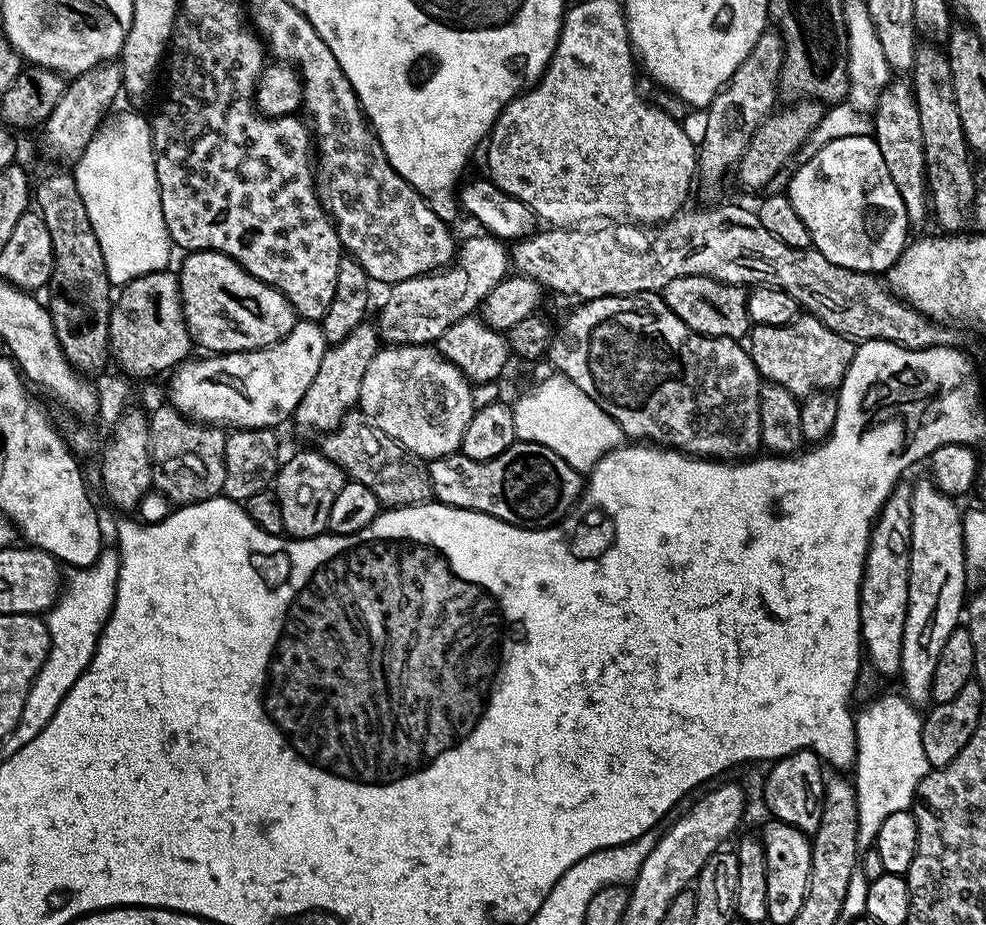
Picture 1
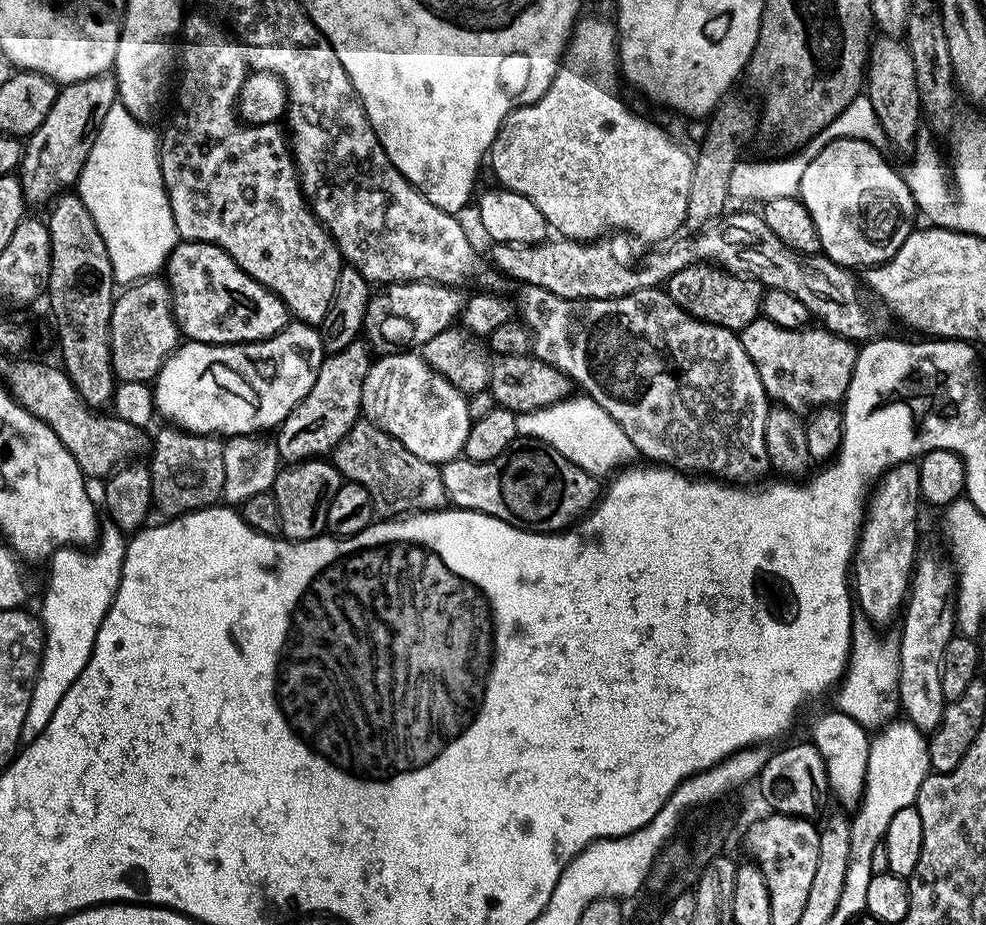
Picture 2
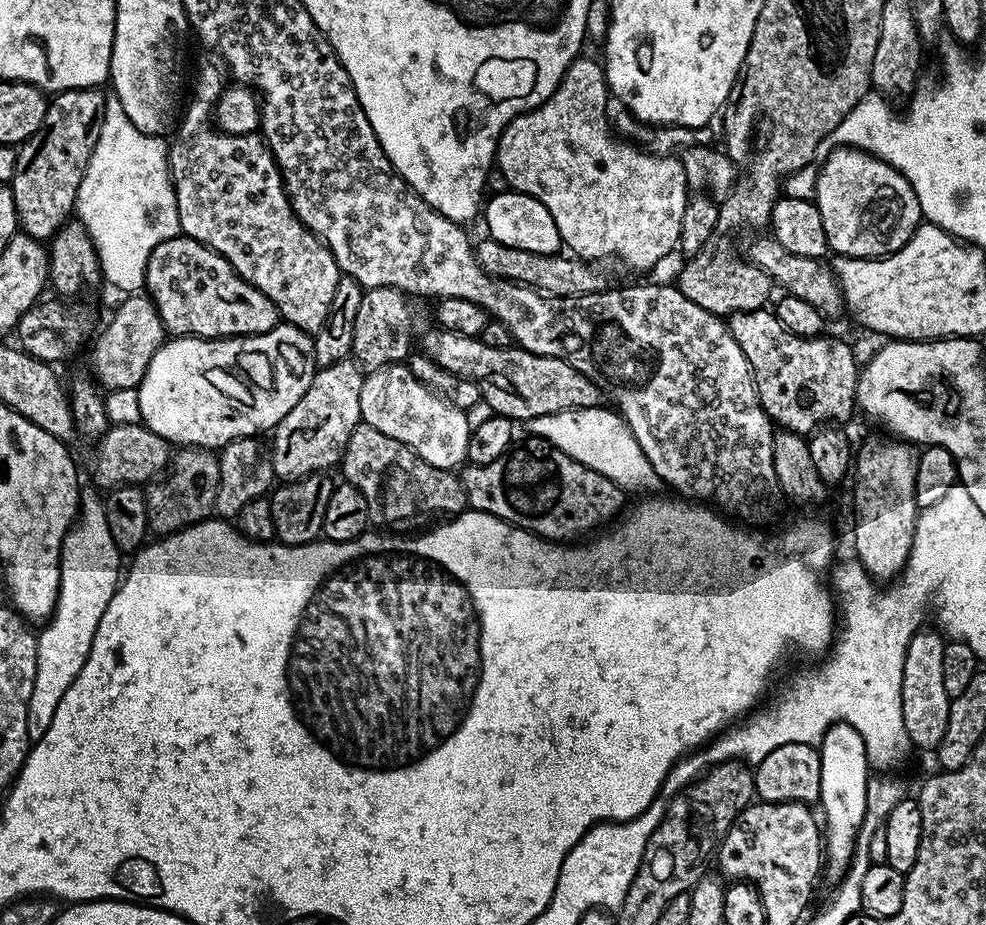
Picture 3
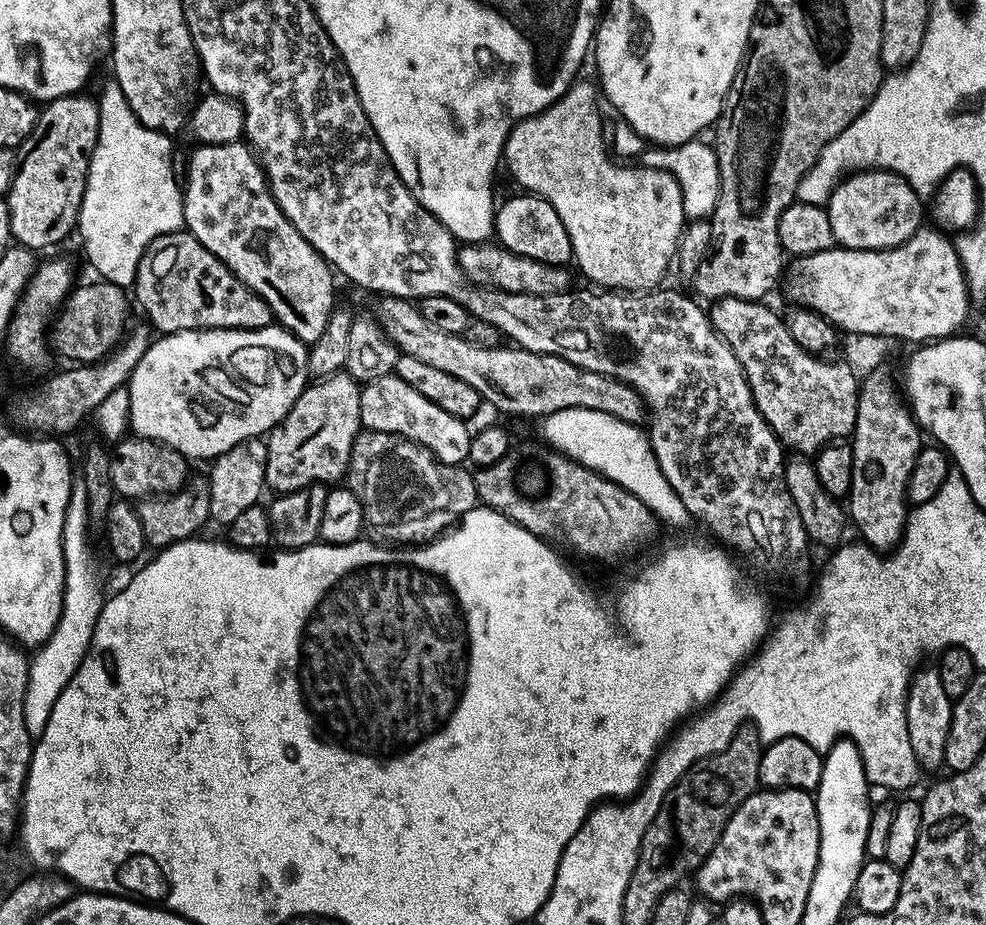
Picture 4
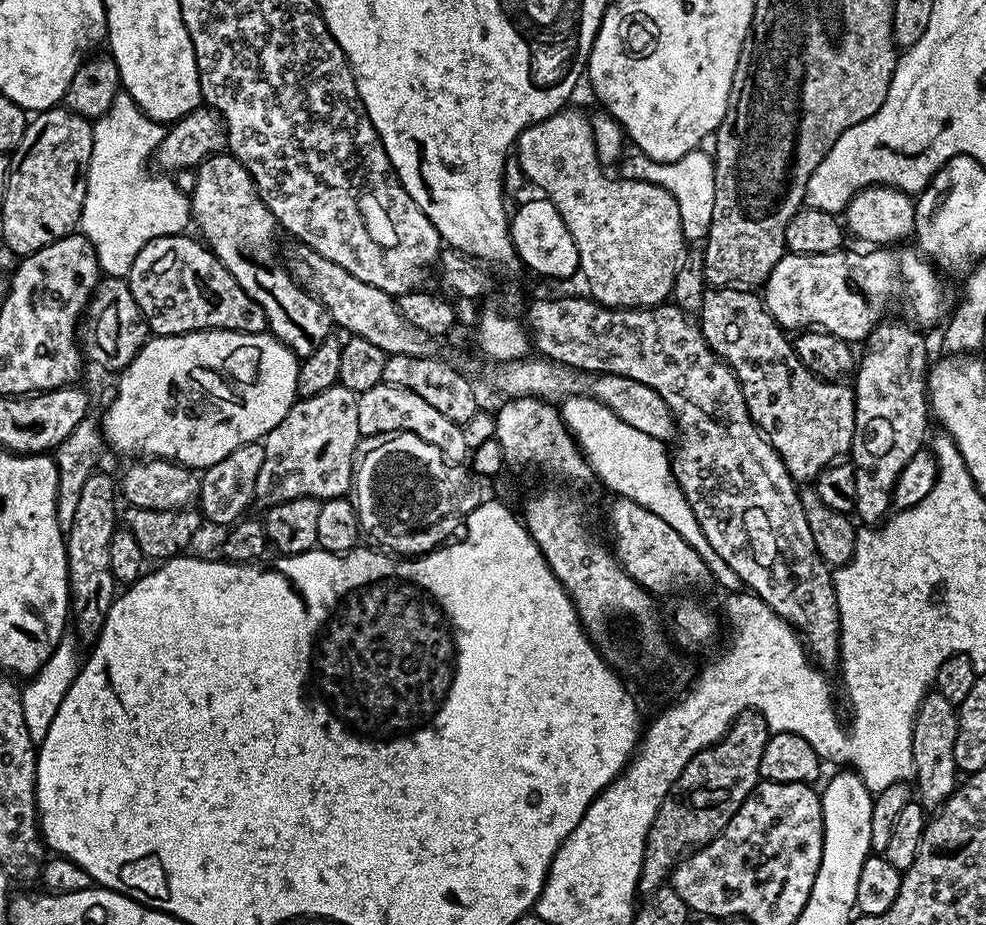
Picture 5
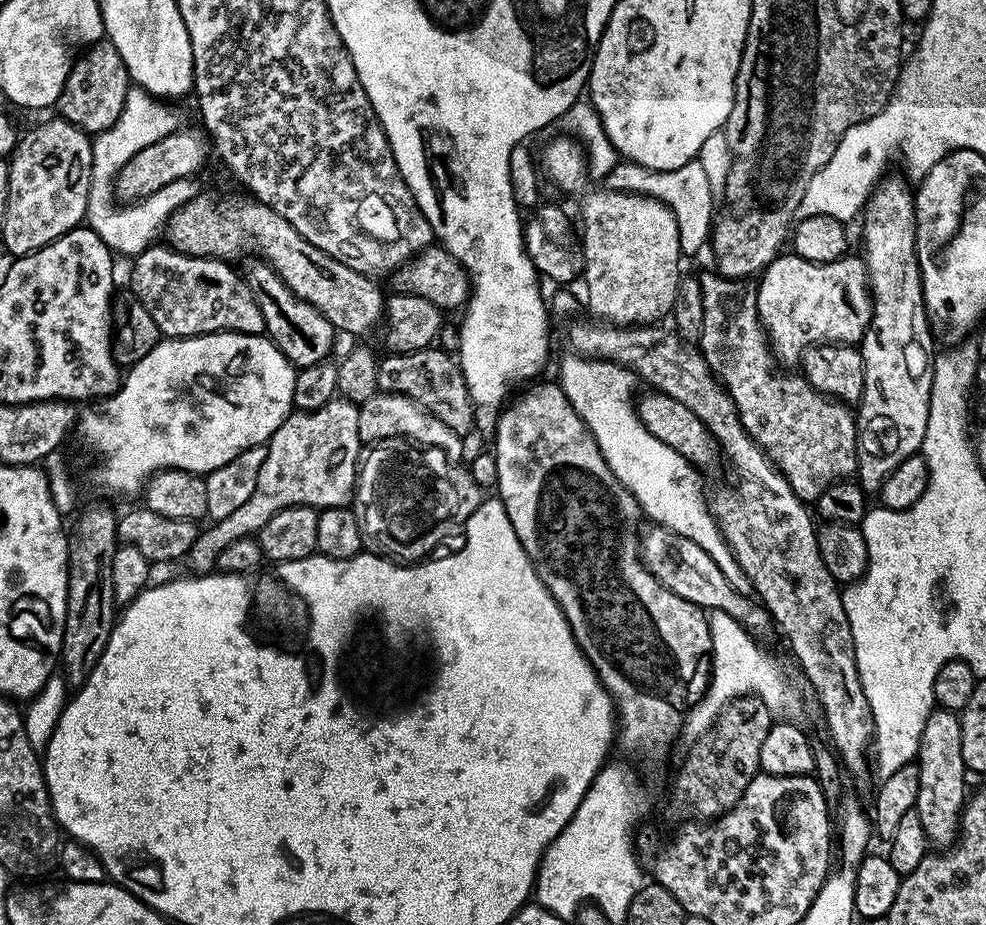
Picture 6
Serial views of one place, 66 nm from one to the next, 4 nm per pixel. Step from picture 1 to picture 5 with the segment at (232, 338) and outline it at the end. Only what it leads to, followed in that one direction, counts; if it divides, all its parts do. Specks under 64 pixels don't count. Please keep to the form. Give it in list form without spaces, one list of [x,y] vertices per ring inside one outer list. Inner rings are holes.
[[[188,234],[159,236],[146,242],[146,246],[138,250],[138,258],[134,258],[134,266],[130,266],[126,279],[136,303],[145,316],[150,332],[158,336],[181,336],[183,332],[209,330],[263,333],[267,329],[268,319],[262,306],[258,306],[258,302],[254,302],[254,298],[250,298],[250,294],[246,294],[246,290],[238,286],[230,270],[222,266],[222,262],[213,254],[212,249],[199,239],[196,240],[191,240]]]

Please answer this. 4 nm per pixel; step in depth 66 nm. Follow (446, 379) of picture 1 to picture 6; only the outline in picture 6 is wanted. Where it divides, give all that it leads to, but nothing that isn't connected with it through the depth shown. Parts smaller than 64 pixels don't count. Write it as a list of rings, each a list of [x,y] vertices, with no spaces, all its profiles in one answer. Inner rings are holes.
[[[387,390],[377,391],[368,401],[358,407],[358,434],[365,445],[372,446],[377,442],[407,438],[421,446],[437,448],[446,454],[448,463],[456,466],[462,461],[462,442],[460,436],[446,426],[446,422],[430,414],[422,405],[409,396]]]

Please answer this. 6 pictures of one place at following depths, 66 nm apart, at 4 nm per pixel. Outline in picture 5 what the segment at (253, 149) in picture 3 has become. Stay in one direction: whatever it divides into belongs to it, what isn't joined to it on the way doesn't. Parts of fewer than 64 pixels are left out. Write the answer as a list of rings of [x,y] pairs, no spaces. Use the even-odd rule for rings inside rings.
[[[217,154],[208,156],[195,169],[196,185],[192,188],[192,198],[190,194],[190,216],[200,227],[199,235],[203,243],[212,249],[215,256],[220,259],[222,266],[230,270],[230,274],[262,306],[262,310],[268,319],[267,331],[276,339],[281,340],[297,358],[303,358],[314,354],[322,342],[329,339],[334,325],[328,311],[320,305],[315,296],[311,296],[305,288],[296,281],[296,277],[288,270],[287,263],[276,253],[276,232],[278,225],[272,216],[272,211],[265,206],[260,197],[260,192],[256,184],[252,181],[252,176],[246,170],[246,166],[241,160],[237,160],[231,154]]]

